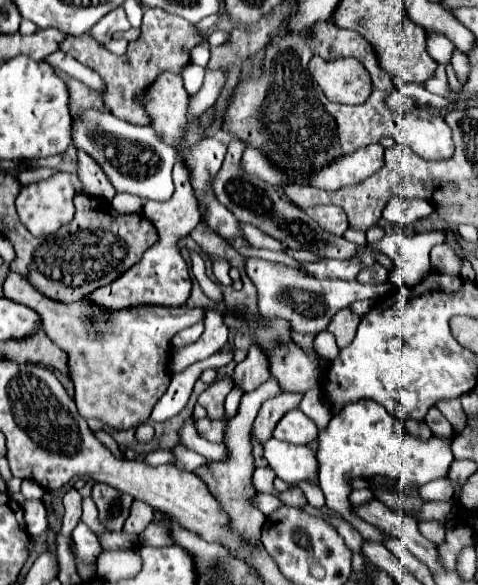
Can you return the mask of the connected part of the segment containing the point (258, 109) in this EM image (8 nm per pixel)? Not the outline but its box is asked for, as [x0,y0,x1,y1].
[224,23,452,175]

